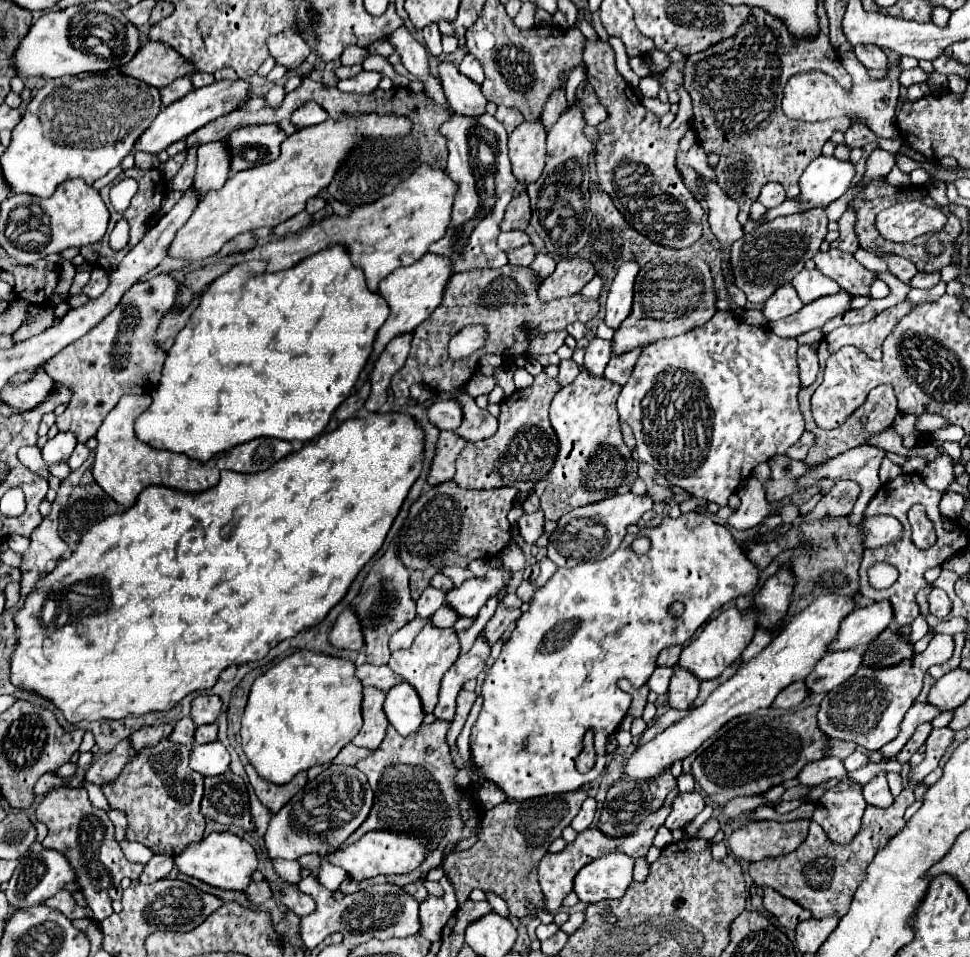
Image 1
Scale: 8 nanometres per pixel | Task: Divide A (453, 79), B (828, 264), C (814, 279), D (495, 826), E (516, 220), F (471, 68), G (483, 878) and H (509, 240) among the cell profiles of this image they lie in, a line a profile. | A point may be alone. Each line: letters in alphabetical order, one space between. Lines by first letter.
A
B
C
D G
E
F
H

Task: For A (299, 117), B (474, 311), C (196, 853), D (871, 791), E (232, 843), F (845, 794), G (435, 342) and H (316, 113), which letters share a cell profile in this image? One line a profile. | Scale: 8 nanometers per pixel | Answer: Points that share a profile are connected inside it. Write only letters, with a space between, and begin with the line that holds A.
A H
B G
C E
D
F

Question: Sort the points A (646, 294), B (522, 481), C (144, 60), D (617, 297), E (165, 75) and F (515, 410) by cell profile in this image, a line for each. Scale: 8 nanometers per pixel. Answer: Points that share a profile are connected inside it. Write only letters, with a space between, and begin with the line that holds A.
A
B F
C E
D

